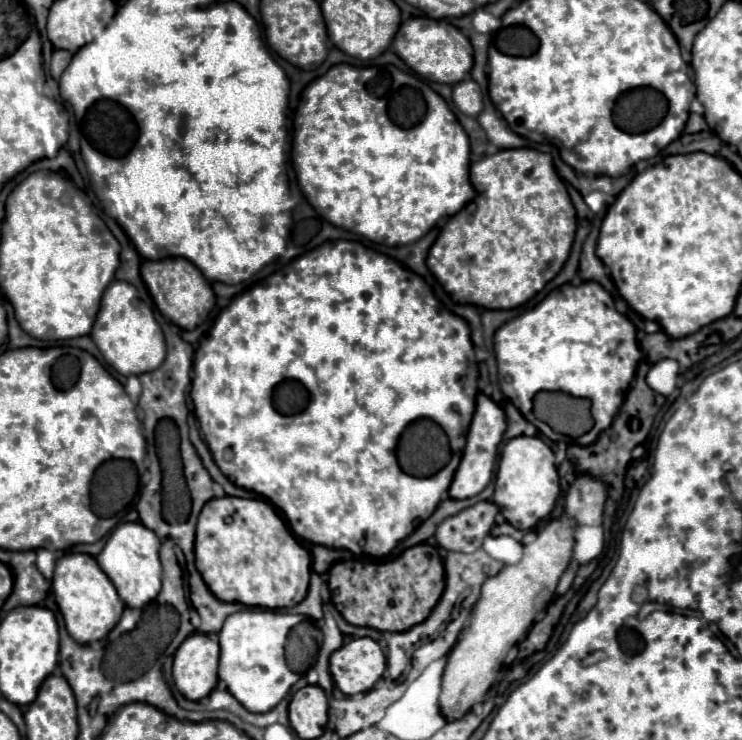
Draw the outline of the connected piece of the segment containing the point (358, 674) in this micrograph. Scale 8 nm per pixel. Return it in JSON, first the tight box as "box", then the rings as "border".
{"box":[329,637,385,695],"border":[[[359,637],[345,643],[329,659],[335,685],[345,695],[369,691],[385,671],[385,655],[377,641]]]}

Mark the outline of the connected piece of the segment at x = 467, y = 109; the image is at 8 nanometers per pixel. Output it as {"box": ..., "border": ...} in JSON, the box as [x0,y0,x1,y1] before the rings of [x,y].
{"box":[453,79,483,117],"border":[[[465,79],[453,85],[453,103],[461,113],[477,117],[483,111],[483,97],[479,85],[473,79]]]}

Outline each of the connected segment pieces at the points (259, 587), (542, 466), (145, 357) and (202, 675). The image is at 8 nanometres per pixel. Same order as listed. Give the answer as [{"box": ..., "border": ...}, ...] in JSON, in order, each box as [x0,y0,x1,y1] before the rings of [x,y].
[{"box":[195,497,311,609],"border":[[[221,497],[211,499],[201,509],[197,521],[195,537],[195,563],[209,591],[227,603],[243,603],[249,607],[265,609],[283,609],[293,607],[307,595],[309,575],[311,575],[311,555],[303,549],[289,527],[285,525],[281,513],[265,499],[241,499],[241,497]]]},{"box":[493,437,559,531],"border":[[[515,437],[505,443],[501,451],[493,503],[499,507],[503,517],[517,529],[527,531],[547,517],[559,497],[559,475],[555,467],[553,451],[539,437]]]},{"box":[91,281,165,375],"border":[[[113,281],[105,295],[91,331],[91,339],[103,353],[107,365],[121,375],[141,375],[153,371],[165,359],[165,339],[153,311],[137,297],[137,289],[127,281]]]},{"box":[173,633,219,701],"border":[[[193,633],[179,645],[173,661],[173,681],[187,699],[199,701],[215,689],[219,654],[218,641],[203,633]]]}]

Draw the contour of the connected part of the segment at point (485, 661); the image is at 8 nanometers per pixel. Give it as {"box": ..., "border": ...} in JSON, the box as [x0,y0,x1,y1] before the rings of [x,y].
{"box":[439,519,575,719],"border":[[[553,519],[526,532],[522,539],[523,557],[519,563],[505,565],[497,575],[485,579],[481,595],[471,609],[469,623],[447,655],[441,683],[443,691],[439,697],[439,709],[445,719],[461,719],[473,705],[483,703],[483,697],[493,685],[509,649],[523,639],[529,627],[553,601],[559,577],[571,561],[573,543],[575,527],[561,519]]]}

